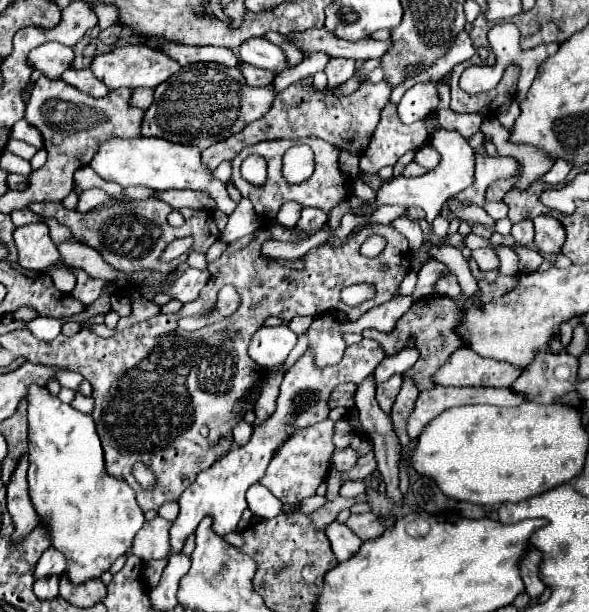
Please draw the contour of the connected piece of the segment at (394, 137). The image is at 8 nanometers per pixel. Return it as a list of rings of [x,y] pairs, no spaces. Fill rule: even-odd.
[[[387,103],[383,109],[383,117],[361,155],[361,171],[365,173],[377,173],[385,165],[395,165],[399,157],[403,157],[407,151],[417,149],[425,143],[429,137],[425,123],[417,121],[413,125],[403,125],[397,117],[397,107],[393,103]]]

